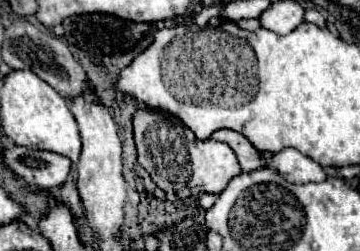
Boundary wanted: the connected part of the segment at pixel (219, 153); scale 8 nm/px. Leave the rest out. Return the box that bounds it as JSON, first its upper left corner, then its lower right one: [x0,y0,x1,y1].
[134,107,240,199]

